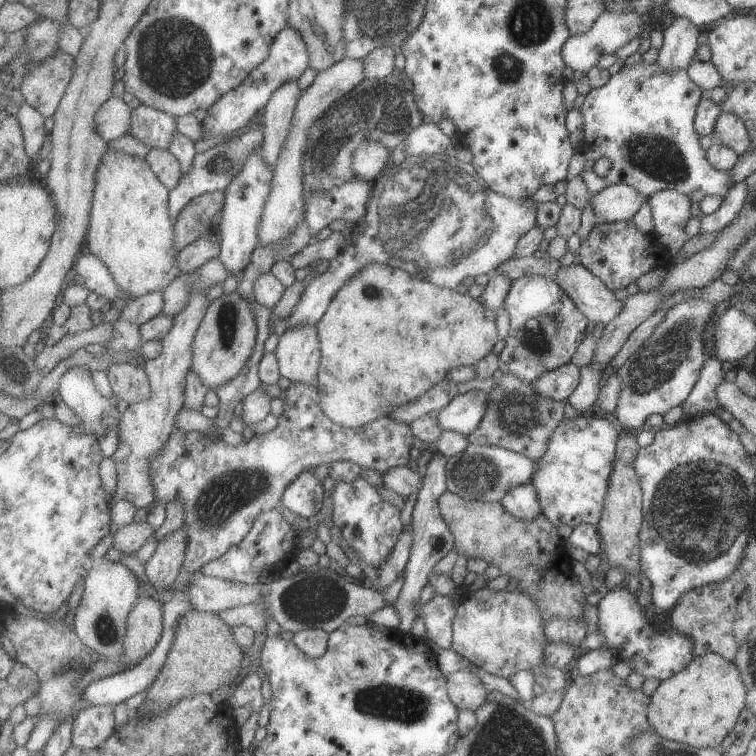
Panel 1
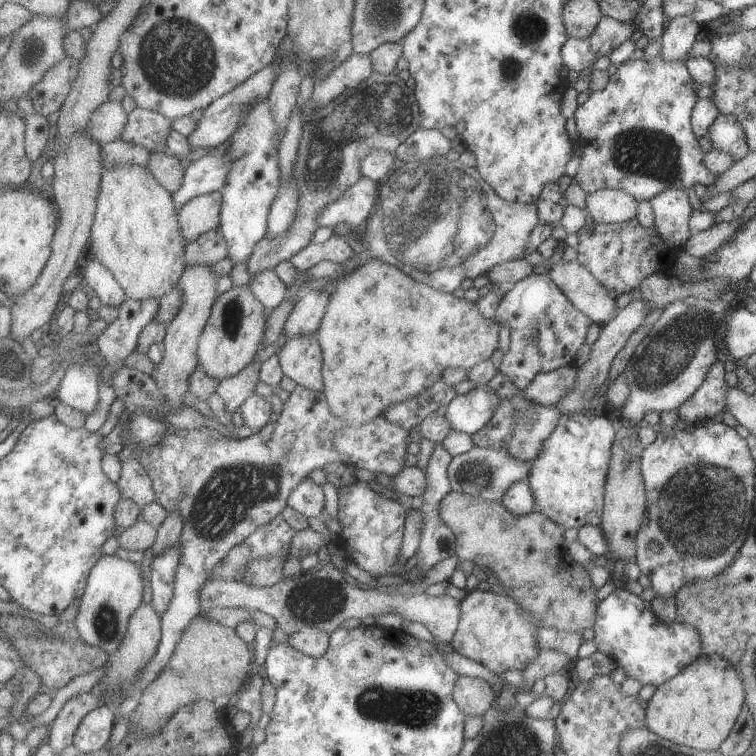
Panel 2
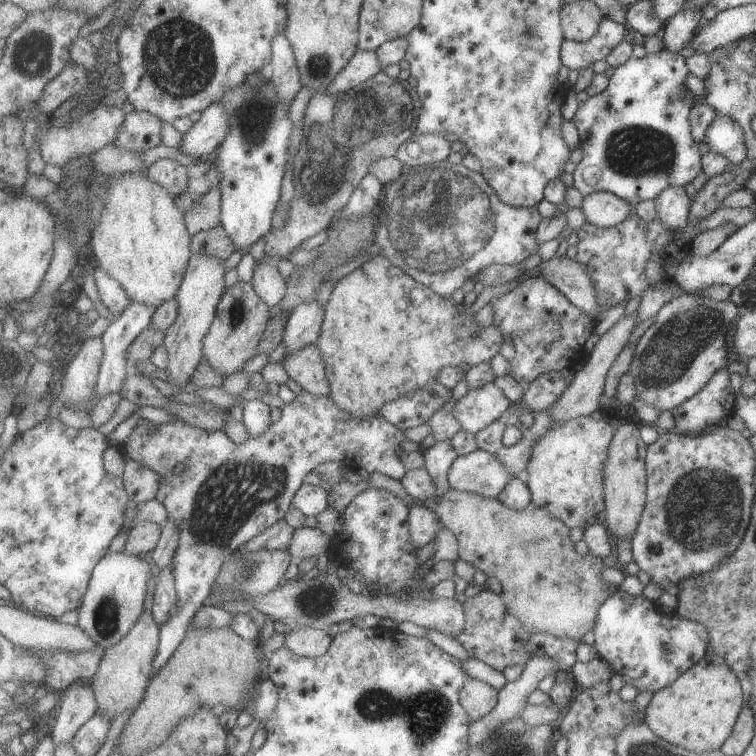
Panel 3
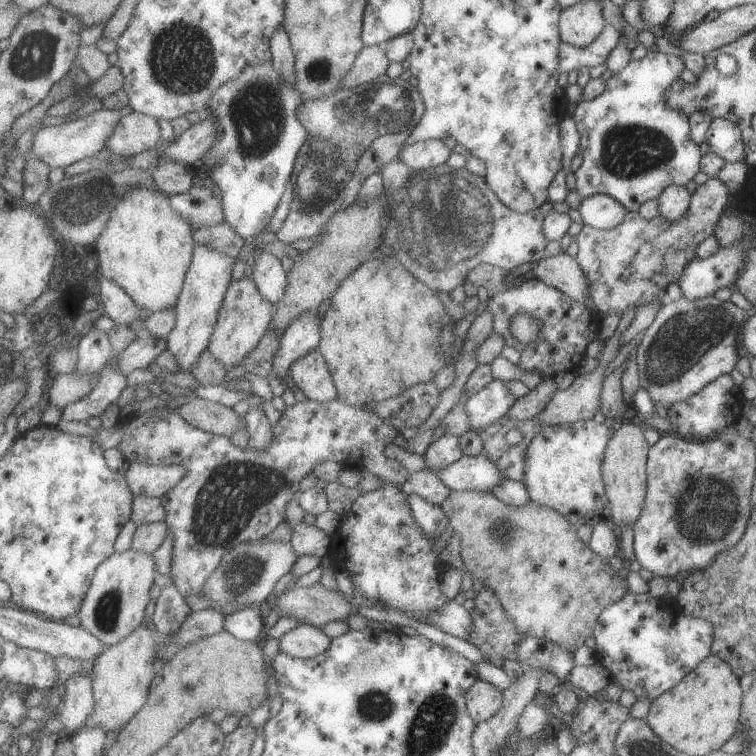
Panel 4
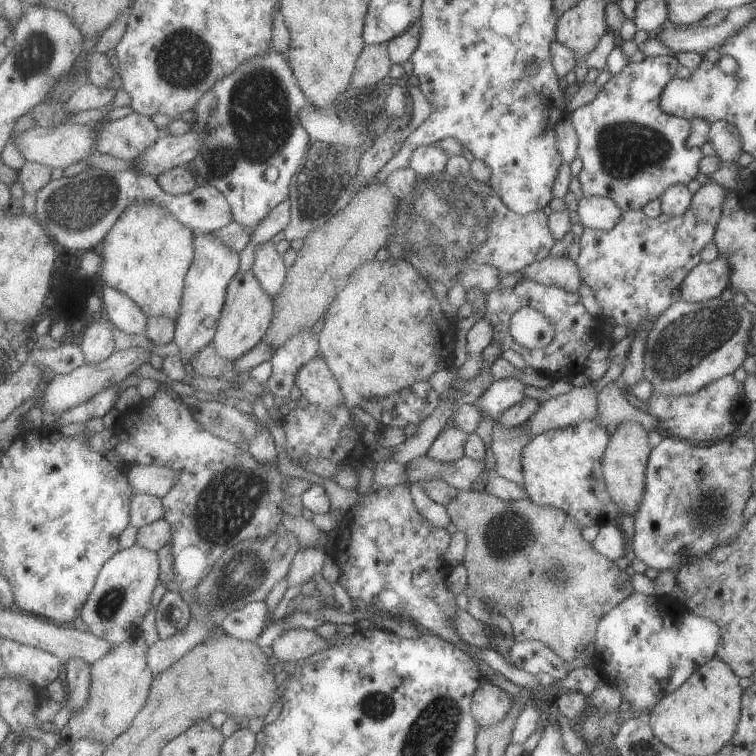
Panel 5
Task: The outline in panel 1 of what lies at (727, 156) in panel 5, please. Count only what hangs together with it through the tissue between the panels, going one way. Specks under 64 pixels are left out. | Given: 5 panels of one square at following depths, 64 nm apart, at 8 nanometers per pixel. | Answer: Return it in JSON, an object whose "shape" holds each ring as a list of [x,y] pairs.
{"shape":[[[723,113],[714,122],[712,144],[725,144],[733,149],[737,156],[742,155],[750,147],[750,138],[744,124],[731,113]]]}

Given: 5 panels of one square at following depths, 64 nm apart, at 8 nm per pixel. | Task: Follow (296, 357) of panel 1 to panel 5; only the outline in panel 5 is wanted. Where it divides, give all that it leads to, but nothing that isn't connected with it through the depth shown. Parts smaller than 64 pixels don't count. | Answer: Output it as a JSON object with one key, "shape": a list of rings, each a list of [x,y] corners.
{"shape":[[[321,354],[299,368],[296,386],[308,403],[317,404],[319,408],[333,410],[339,404],[345,403],[343,390],[328,361]]]}

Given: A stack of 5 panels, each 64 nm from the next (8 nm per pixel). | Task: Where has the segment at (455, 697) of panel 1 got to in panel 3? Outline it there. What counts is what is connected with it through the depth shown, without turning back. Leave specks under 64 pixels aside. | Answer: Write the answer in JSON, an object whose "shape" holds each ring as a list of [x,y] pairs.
{"shape":[[[471,679],[460,692],[460,701],[476,721],[486,717],[498,705],[500,690],[479,679]]]}

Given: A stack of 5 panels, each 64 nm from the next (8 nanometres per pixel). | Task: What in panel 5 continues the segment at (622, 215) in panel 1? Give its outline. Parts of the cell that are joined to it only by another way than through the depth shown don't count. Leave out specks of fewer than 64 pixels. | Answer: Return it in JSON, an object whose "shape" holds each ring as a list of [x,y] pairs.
{"shape":[[[589,196],[583,197],[578,204],[583,228],[609,231],[616,227],[623,215],[621,208],[611,198]]]}

